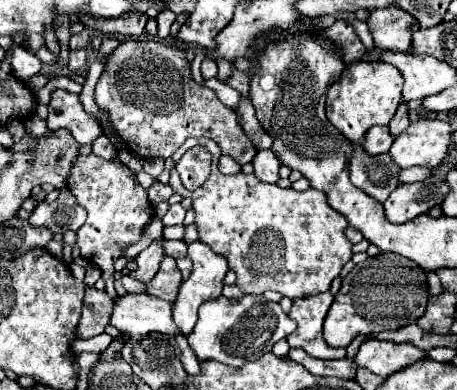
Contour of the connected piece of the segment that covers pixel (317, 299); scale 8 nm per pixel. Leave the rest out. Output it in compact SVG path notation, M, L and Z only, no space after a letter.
M330 292L314 294L304 298L304 302L294 302L290 310L290 318L298 324L298 328L286 338L290 348L302 348L314 358L332 360L332 358L346 358L344 348L332 348L322 338L322 322L328 314L334 296Z

